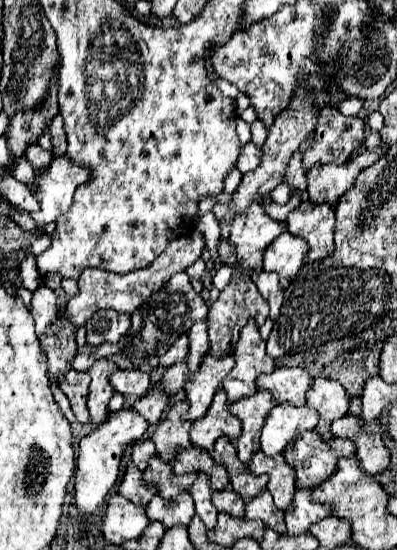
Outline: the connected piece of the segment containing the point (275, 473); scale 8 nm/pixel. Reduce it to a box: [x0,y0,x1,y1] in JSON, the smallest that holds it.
[248,452,296,510]

